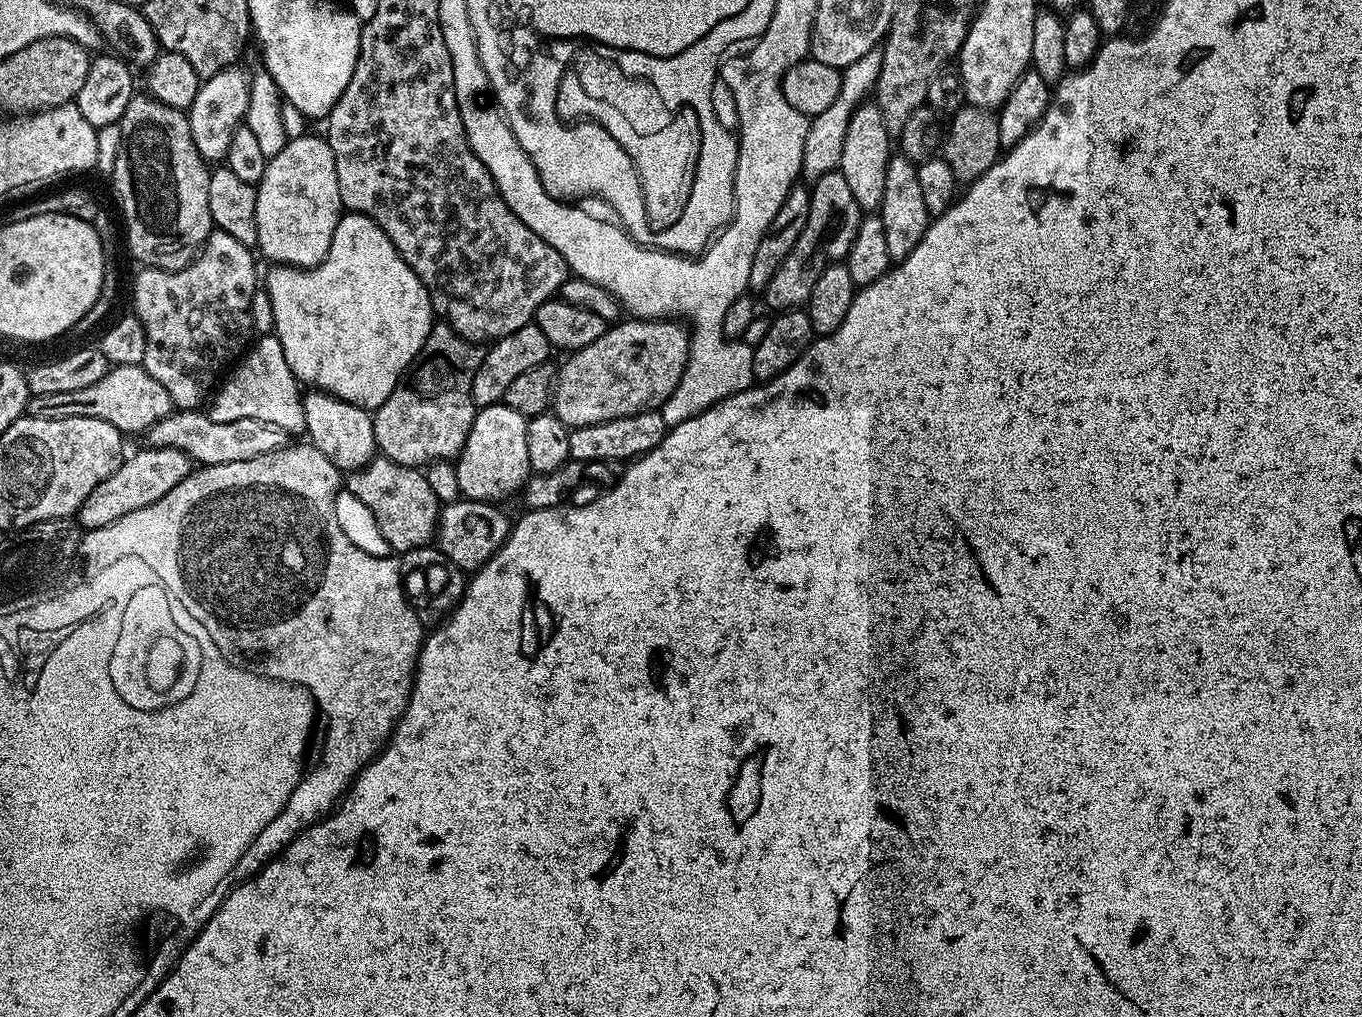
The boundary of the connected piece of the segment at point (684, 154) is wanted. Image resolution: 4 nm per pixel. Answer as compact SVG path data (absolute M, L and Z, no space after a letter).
M633 126L630 131L622 130L622 138L634 138L632 144L622 146L630 154L632 164L640 176L640 185L644 195L644 213L648 226L653 230L661 228L675 229L676 223L685 219L684 207L690 198L692 179L696 173L696 163L700 153L700 130L692 126L688 136L647 136L647 131Z

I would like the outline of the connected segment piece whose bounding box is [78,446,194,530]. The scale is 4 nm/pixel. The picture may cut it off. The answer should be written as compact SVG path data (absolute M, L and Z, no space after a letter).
M144 446L141 452L136 452L133 456L131 453L125 458L118 466L118 470L110 474L110 478L106 478L106 482L98 482L98 486L90 490L86 502L82 502L80 507L78 523L84 530L110 526L134 514L134 510L142 510L158 502L158 498L170 494L170 490L174 490L174 486L178 486L178 482L185 480L193 470L193 461L177 448Z

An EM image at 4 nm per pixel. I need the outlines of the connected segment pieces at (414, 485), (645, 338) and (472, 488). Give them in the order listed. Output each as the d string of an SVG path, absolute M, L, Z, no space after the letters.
M377 455L364 468L347 473L346 491L354 494L373 514L382 536L389 542L393 553L403 554L412 548L423 548L437 535L438 517L442 507L430 490L427 475L420 468L402 466L387 456Z
M668 318L626 320L613 323L598 342L571 353L558 368L550 404L554 415L569 429L659 410L674 394L686 370L689 333Z
M503 402L488 404L477 411L470 426L470 434L456 457L456 473L461 497L485 502L501 502L521 491L528 480L530 469L526 454L526 426L529 417L518 414Z

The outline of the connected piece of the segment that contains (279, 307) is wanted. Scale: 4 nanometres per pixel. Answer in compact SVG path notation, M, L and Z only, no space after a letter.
M348 212L341 215L340 221L336 223L334 238L330 242L330 250L326 258L317 266L317 268L305 268L291 273L292 280L272 280L266 285L266 291L270 302L274 306L274 335L282 342L282 350L286 354L286 362L290 370L295 374L297 381L301 385L311 386L313 389L321 392L327 392L330 396L337 396L340 400L350 402L359 408L375 410L390 398L393 390L400 385L400 379L403 378L408 368L415 362L418 350L426 342L426 338L432 333L434 327L434 313L432 311L432 297L430 289L406 266L404 259L398 254L394 242L390 242L387 236L369 216L363 216L357 212Z

